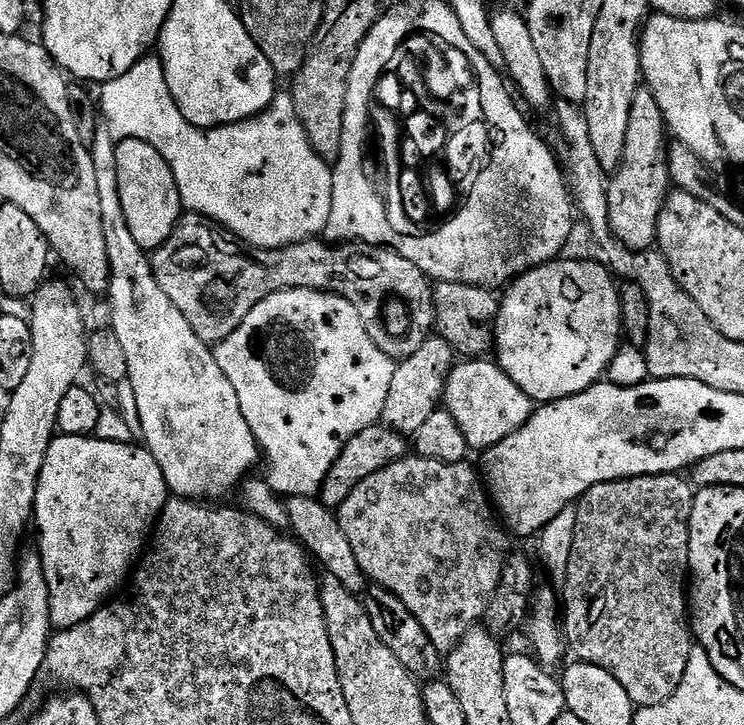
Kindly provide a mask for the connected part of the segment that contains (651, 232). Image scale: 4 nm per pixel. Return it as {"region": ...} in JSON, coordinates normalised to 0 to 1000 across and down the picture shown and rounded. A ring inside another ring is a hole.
{"region":[[[862,119],[847,146],[847,175],[841,179],[836,223],[816,250],[817,305],[823,327],[849,348],[874,348],[883,341],[887,298],[903,254],[898,233],[899,197],[890,152],[875,124]]]}

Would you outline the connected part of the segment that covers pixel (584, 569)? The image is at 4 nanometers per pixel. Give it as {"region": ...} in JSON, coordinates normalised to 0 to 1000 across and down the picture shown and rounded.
{"region":[[[918,655],[859,657],[845,662],[827,662],[800,668],[788,681],[780,686],[773,697],[774,724],[772,726],[772,759],[766,759],[766,781],[755,803],[755,872],[761,879],[761,894],[770,899],[776,912],[797,916],[815,924],[841,952],[855,977],[872,977],[895,968],[911,952],[917,930],[922,930],[922,913],[933,898],[933,873],[927,865],[927,828],[922,821],[922,801],[926,799],[925,777],[927,775],[927,709],[933,673]]]}

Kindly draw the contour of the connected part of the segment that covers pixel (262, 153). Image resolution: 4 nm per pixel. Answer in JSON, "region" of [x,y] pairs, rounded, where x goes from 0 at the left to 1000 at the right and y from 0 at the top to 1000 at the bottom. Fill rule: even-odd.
{"region":[[[210,74],[192,77],[180,92],[169,97],[169,102],[145,112],[133,127],[137,171],[152,194],[190,193],[207,201],[231,236],[243,283],[253,292],[263,292],[284,303],[319,332],[329,331],[335,343],[387,342],[391,337],[406,337],[429,327],[440,316],[446,288],[446,232],[418,200],[391,131],[371,131],[356,154],[323,171],[278,179],[263,177],[245,163],[245,152],[239,152],[228,119],[223,119],[220,87]]]}

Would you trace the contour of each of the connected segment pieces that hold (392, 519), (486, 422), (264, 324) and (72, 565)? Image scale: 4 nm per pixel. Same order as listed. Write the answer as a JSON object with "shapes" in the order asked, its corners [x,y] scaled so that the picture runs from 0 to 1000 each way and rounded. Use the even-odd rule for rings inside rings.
{"shapes":[[[[550,626],[540,634],[520,640],[513,648],[508,648],[508,654],[500,654],[497,659],[492,659],[473,677],[470,687],[465,687],[465,692],[460,692],[460,698],[454,703],[454,716],[460,731],[465,737],[466,746],[470,748],[470,759],[476,759],[476,770],[481,770],[481,781],[489,788],[491,796],[501,807],[527,817],[538,826],[540,836],[546,836],[546,841],[562,855],[567,869],[575,876],[577,890],[593,902],[606,899],[633,866],[641,865],[652,854],[656,832],[665,822],[671,800],[675,797],[676,783],[685,768],[685,757],[683,759],[684,741],[664,710],[659,686],[648,666],[647,652],[641,647],[638,651],[632,640],[629,637],[601,640],[599,637],[589,637],[578,632]]],[[[629,494],[618,501],[609,506],[597,534],[595,567],[616,582],[616,593],[621,593],[630,619],[669,615],[669,610],[707,588],[718,567],[718,553],[660,495]]],[[[384,397],[379,403],[363,406],[352,417],[347,417],[347,422],[341,422],[341,428],[336,428],[336,433],[331,433],[331,439],[320,450],[320,455],[315,455],[315,461],[309,461],[309,466],[289,476],[288,490],[298,516],[304,516],[309,532],[315,532],[315,538],[320,543],[320,560],[325,560],[325,577],[331,577],[331,588],[336,588],[336,593],[341,599],[344,612],[352,625],[353,639],[360,639],[359,665],[378,687],[425,684],[429,680],[438,654],[444,654],[444,643],[449,643],[449,637],[454,637],[454,626],[460,626],[465,610],[470,610],[470,604],[476,604],[487,593],[499,590],[501,585],[512,583],[513,560],[519,560],[519,542],[524,539],[524,527],[530,521],[532,509],[532,502],[527,495],[519,488],[513,488],[513,483],[508,483],[508,477],[503,477],[503,466],[497,466],[497,461],[492,461],[492,450],[481,433],[481,428],[476,428],[476,422],[470,417],[465,417],[465,411],[450,408],[446,403],[429,403],[421,397]]],[[[77,600],[67,621],[62,621],[62,637],[56,637],[51,659],[46,728],[48,723],[50,731],[54,732],[51,760],[67,822],[67,858],[75,869],[98,866],[110,857],[120,855],[155,818],[151,815],[173,799],[180,779],[190,771],[200,749],[202,735],[208,730],[210,719],[215,714],[216,686],[194,684],[194,666],[198,665],[199,655],[207,651],[206,641],[199,636],[198,617],[145,612],[145,623],[157,623],[156,651],[151,651],[149,643],[140,640],[141,619],[118,619],[122,612],[126,612],[124,601]],[[160,668],[164,677],[172,679],[172,690],[156,674]]]]}

